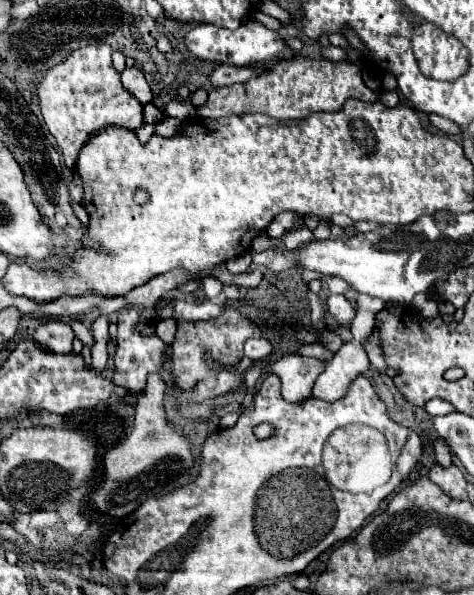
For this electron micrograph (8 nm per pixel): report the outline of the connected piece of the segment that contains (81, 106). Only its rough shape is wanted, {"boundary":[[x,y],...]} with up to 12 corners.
{"boundary":[[83,46],[39,82],[43,120],[75,168],[103,128],[143,126],[111,46]]}

